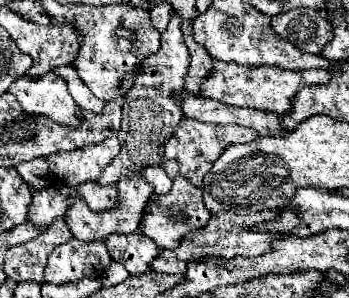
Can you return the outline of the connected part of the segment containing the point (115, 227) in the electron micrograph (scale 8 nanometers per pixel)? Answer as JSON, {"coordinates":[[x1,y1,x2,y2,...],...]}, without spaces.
{"coordinates":[[142,171,134,173,134,177,130,177,130,179,120,179,116,187,118,187,118,201,116,201,116,205,112,209,104,209,100,213,92,211,84,201,72,201,72,205,68,207,64,219,66,219,70,231,72,231,72,235,76,239,92,241,92,239,104,239,110,233,134,233,138,229,138,223,142,219,144,203,152,195,154,187,142,177]]}

